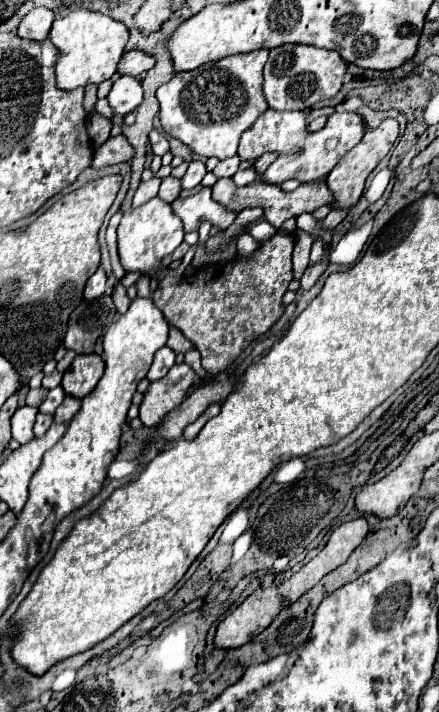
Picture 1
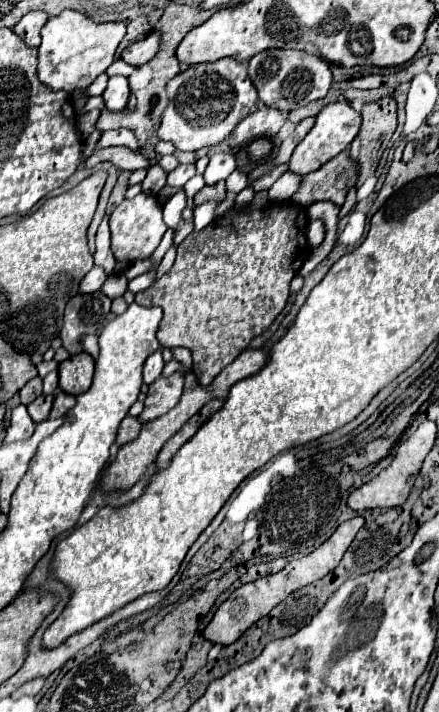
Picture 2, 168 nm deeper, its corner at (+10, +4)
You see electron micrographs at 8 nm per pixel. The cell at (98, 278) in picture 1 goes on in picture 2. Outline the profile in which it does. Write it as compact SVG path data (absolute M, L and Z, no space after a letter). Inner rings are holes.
M94 265L94 267L84 275L84 279L80 281L80 293L94 293L94 291L100 291L102 283L106 281L106 277L108 277L108 275L102 271L102 267Z

